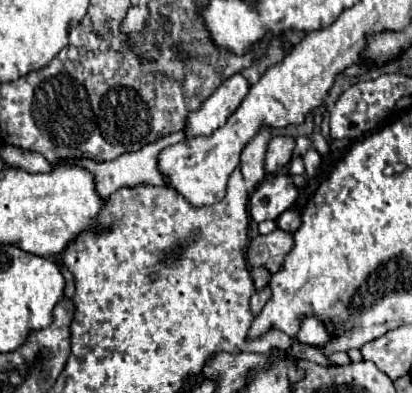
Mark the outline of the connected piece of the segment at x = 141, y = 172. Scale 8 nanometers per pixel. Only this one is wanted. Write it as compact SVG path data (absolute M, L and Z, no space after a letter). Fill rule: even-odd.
M183 131L179 133L171 133L163 139L157 139L155 143L149 143L145 145L143 149L135 151L135 153L123 153L121 157L117 157L115 161L103 161L103 163L97 163L97 161L89 161L89 159L79 159L81 165L85 165L87 169L93 169L95 177L97 177L97 191L99 193L115 193L117 189L121 189L123 185L135 185L135 183L147 183L147 185L163 185L163 187L169 187L169 181L161 175L159 167L157 167L157 157L159 153L165 149L165 147L171 147L175 143L179 143L181 139L185 137Z

